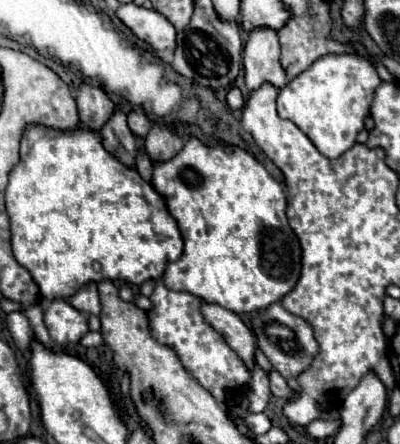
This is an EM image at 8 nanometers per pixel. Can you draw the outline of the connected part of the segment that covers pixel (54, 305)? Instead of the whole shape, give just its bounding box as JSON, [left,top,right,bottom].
[45,299,87,345]

